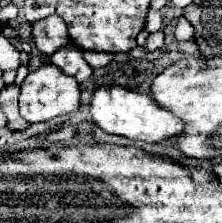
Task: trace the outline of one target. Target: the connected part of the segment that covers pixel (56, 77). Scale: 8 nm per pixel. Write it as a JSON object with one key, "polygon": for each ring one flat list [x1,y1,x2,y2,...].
{"polygon":[[42,65,40,69,28,73,20,87,20,115,28,123,40,123,40,121,50,121,58,115,66,115,80,105,80,87,74,77,66,77,62,71,58,71,56,65]]}

